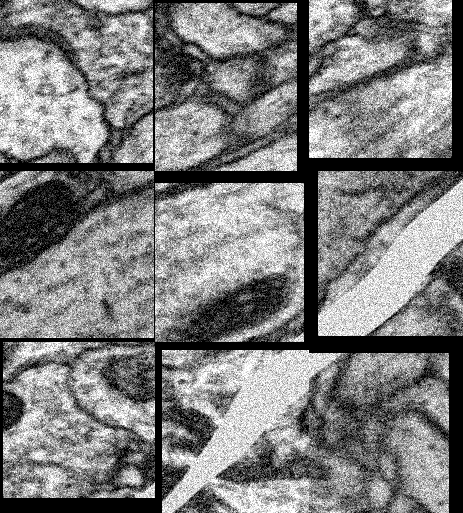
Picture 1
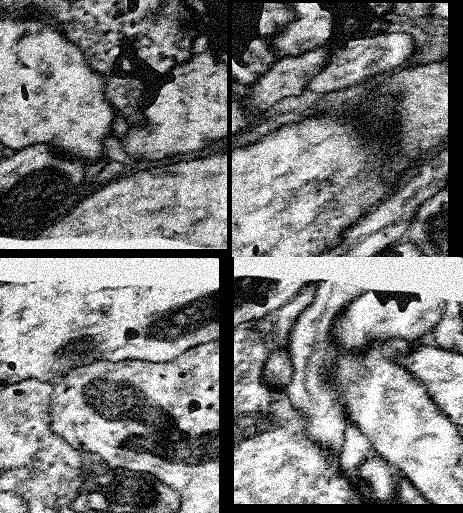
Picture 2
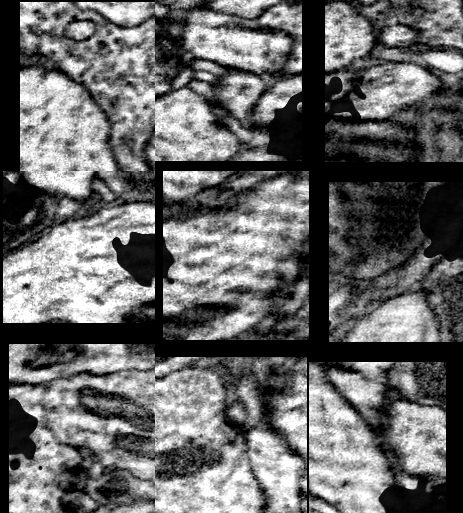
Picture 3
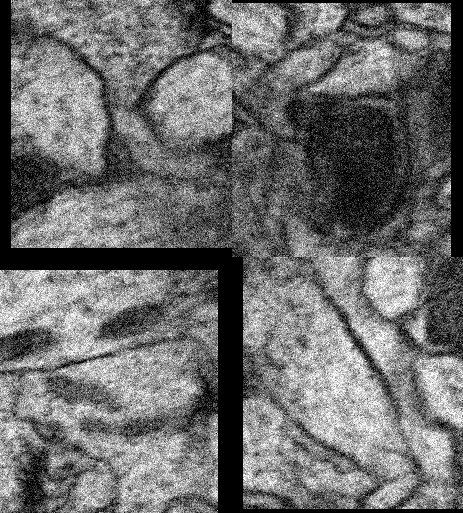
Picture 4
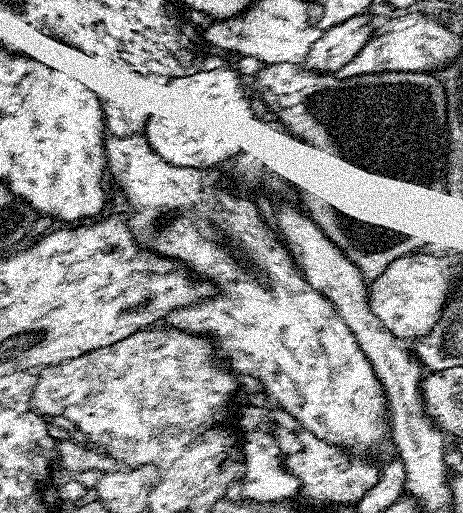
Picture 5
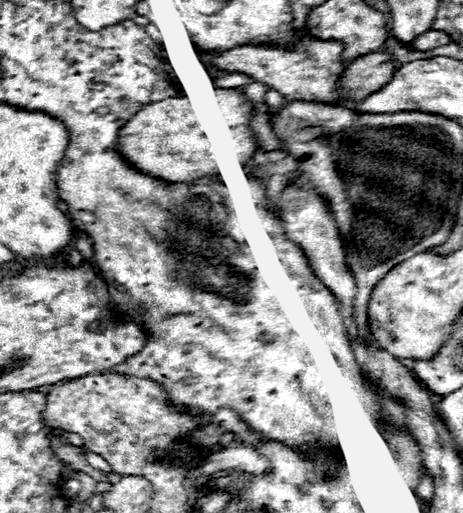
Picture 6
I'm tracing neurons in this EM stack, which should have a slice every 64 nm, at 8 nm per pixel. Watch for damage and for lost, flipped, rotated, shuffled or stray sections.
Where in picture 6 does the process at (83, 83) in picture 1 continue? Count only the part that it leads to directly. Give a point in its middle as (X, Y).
(0, 169)

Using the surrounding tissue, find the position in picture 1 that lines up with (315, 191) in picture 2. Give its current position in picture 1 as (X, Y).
(328, 199)

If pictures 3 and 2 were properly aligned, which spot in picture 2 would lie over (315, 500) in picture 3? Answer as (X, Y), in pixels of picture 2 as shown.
(369, 455)

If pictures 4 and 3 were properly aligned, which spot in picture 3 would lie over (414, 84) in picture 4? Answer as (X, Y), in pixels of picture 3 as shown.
(450, 103)

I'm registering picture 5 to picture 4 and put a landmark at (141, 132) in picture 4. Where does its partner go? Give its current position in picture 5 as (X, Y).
(138, 160)

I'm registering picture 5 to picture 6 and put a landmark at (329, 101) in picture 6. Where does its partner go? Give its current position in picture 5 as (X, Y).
(313, 64)

